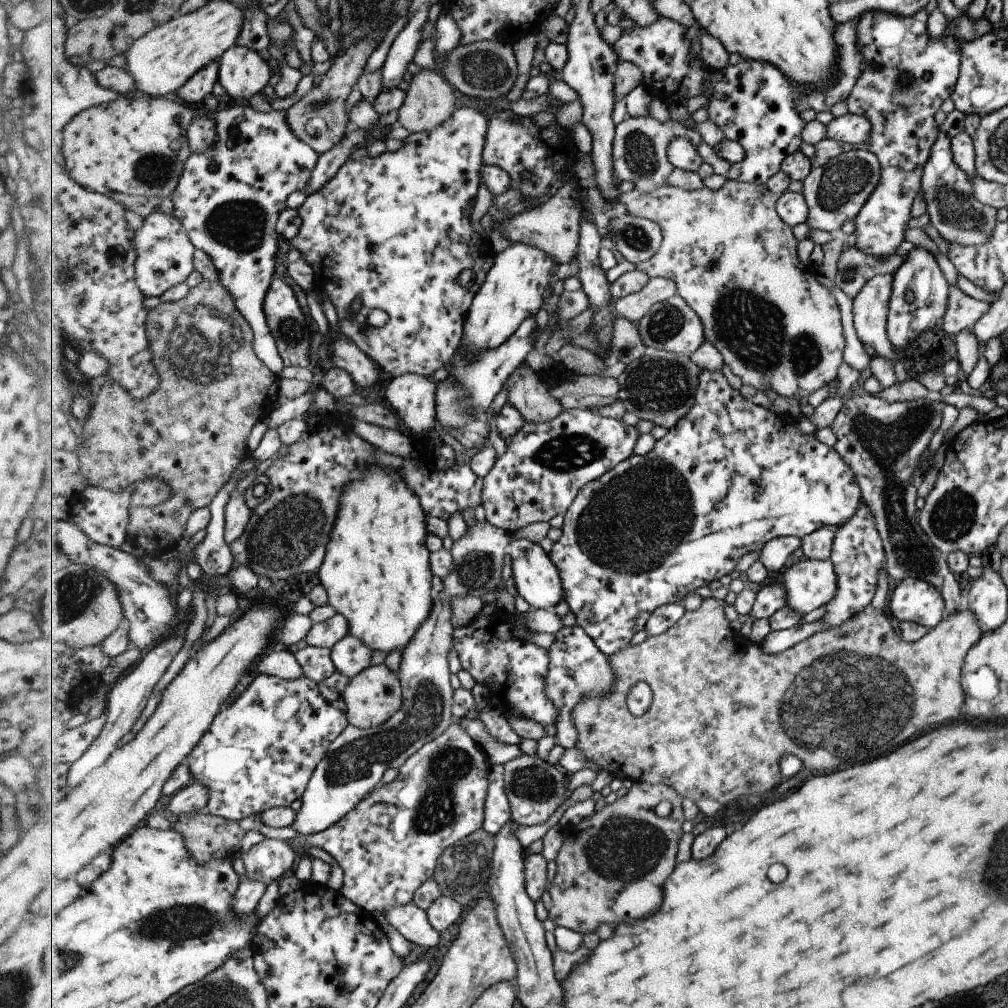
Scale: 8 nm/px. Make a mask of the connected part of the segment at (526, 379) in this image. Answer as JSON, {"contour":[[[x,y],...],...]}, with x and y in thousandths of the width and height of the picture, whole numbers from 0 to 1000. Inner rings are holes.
{"contour":[[[520,361],[505,373],[501,385],[505,385],[505,399],[513,403],[523,419],[547,419],[561,407],[555,396],[545,392],[540,370],[521,365]]]}

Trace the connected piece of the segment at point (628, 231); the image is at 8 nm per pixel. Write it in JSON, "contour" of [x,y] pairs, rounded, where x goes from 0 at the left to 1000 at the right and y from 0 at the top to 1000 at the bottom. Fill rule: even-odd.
{"contour":[[[624,210],[617,216],[606,217],[602,228],[606,228],[610,246],[630,263],[646,258],[656,248],[659,237],[658,228],[650,219]]]}

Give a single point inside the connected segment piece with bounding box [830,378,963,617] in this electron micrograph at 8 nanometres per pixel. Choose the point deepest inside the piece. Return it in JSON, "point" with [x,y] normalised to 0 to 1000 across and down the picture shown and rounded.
{"point":[874,438]}

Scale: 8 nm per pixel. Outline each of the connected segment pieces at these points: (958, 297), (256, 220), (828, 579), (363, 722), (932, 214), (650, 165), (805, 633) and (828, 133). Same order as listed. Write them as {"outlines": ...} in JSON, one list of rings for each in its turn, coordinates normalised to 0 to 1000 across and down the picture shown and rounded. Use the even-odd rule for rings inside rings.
{"outlines":[[[[941,282],[939,286],[939,306],[933,321],[939,331],[946,333],[950,329],[963,327],[965,321],[981,308],[982,301],[959,294],[948,282]]],[[[234,102],[226,107],[214,108],[212,114],[215,122],[215,141],[205,151],[190,152],[188,157],[183,174],[180,176],[180,183],[170,194],[174,202],[173,213],[182,221],[194,246],[202,248],[209,254],[213,266],[217,269],[218,279],[230,291],[235,306],[250,322],[253,333],[251,345],[254,346],[255,353],[270,369],[276,371],[283,365],[283,360],[262,309],[262,300],[275,266],[273,264],[275,262],[273,256],[277,250],[275,218],[279,210],[285,207],[285,196],[293,188],[303,188],[310,178],[311,169],[317,161],[318,153],[307,145],[306,141],[297,139],[291,133],[285,115],[279,109],[257,111],[251,105],[239,105]]],[[[798,554],[775,571],[781,585],[782,600],[791,609],[803,609],[828,593],[830,575],[824,556]]],[[[381,658],[368,660],[357,670],[347,673],[346,681],[342,684],[341,696],[343,697],[343,709],[348,719],[362,724],[382,718],[402,698],[396,667],[389,667]]],[[[935,130],[931,131],[928,141],[924,144],[922,157],[915,167],[913,189],[922,220],[939,242],[949,242],[957,246],[971,244],[981,238],[989,222],[989,207],[974,203],[965,196],[961,176],[945,161],[942,137]]],[[[645,115],[624,116],[611,124],[610,143],[608,143],[608,159],[610,159],[610,173],[616,179],[626,179],[629,187],[634,190],[648,190],[654,185],[660,185],[664,181],[664,175],[668,173],[670,165],[662,157],[662,147],[668,141],[674,131],[680,126],[672,119],[656,121]]],[[[809,615],[804,618],[797,618],[787,623],[776,626],[765,626],[765,629],[755,638],[757,647],[761,649],[773,649],[783,643],[787,643],[795,636],[801,635],[803,631],[814,625],[814,615]]],[[[842,110],[836,115],[827,116],[818,124],[818,137],[834,140],[848,146],[854,146],[854,141],[860,141],[864,131],[864,123],[848,112]]]]}

